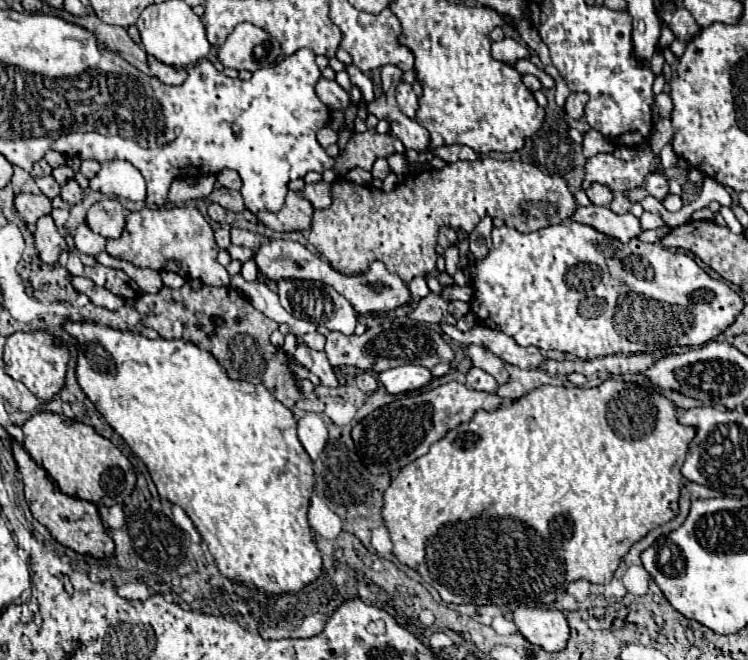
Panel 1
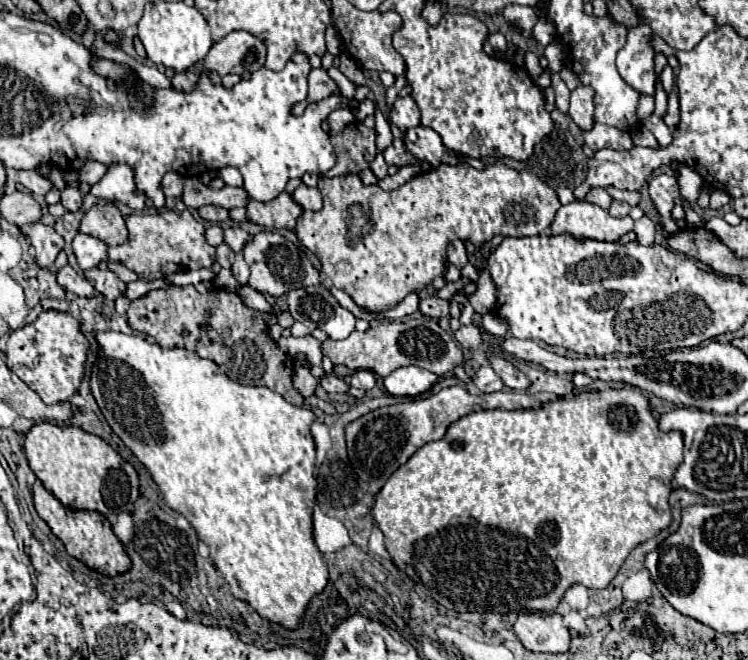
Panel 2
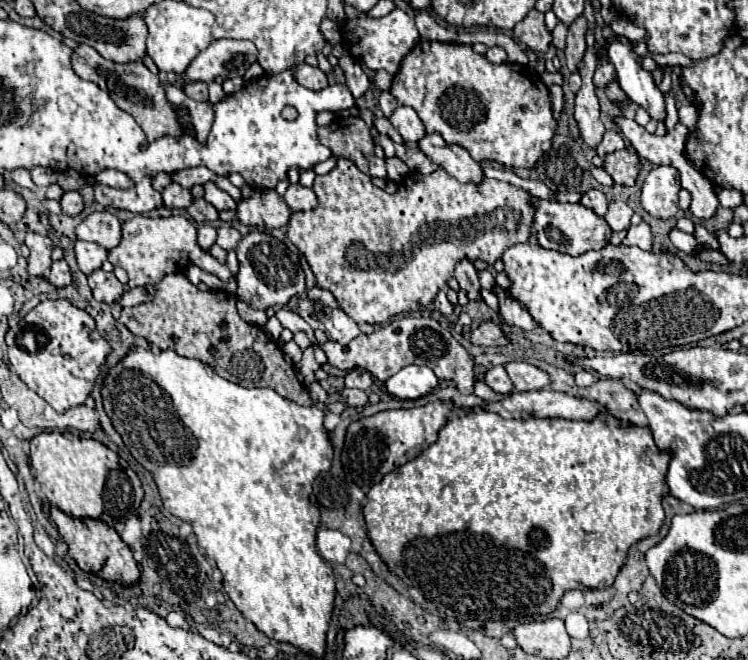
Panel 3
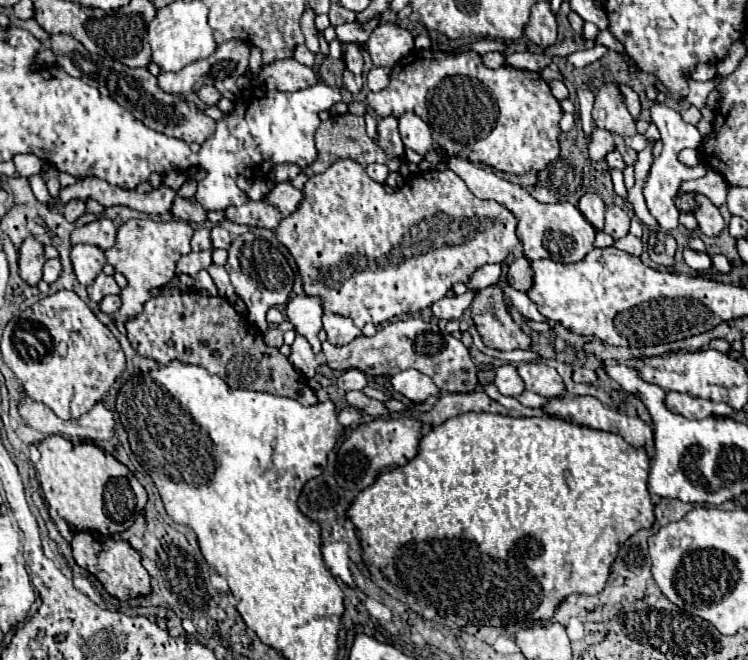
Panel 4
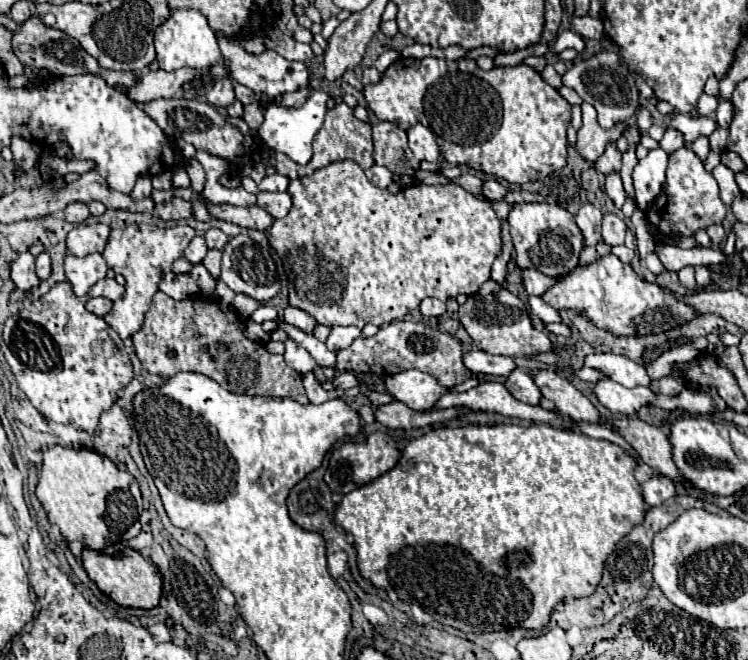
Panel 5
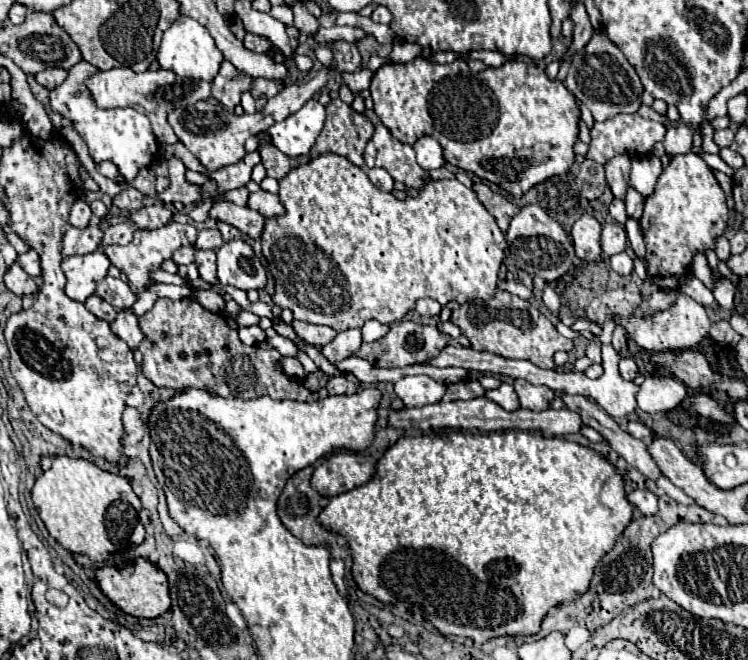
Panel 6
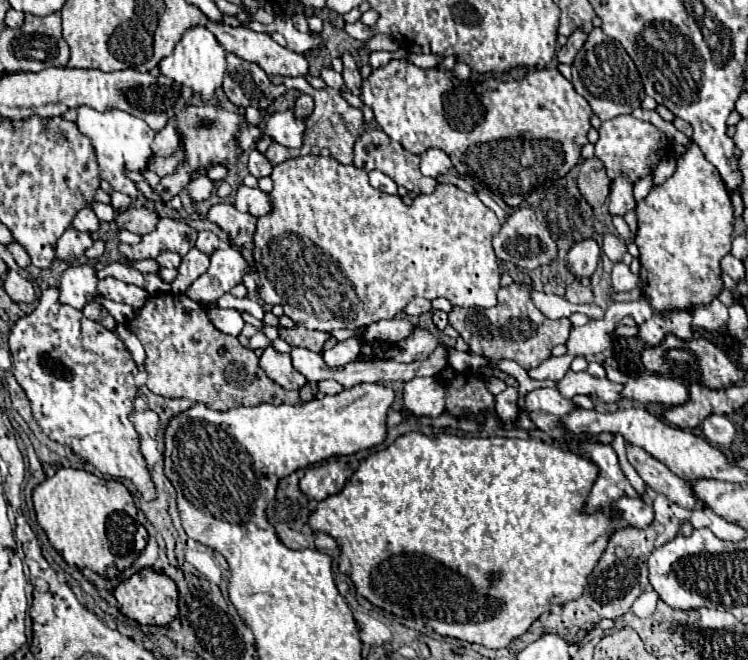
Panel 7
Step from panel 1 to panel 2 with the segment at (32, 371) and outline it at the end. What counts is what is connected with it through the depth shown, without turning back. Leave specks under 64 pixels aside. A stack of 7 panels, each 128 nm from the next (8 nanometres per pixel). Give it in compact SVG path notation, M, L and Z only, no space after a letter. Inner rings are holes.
M48 310L42 312L36 322L10 334L6 344L6 364L42 398L42 402L56 404L66 402L72 394L76 394L84 376L86 352L88 342L78 332L76 320L70 314Z

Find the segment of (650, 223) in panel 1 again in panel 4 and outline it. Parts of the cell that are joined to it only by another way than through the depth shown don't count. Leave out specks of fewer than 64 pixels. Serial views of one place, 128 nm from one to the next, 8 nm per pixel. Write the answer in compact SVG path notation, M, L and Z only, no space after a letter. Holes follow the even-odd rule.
M628 234L628 236L620 238L620 240L616 240L614 246L616 246L618 250L630 252L630 254L634 254L634 256L640 256L640 254L644 252L644 242L642 242L642 238L638 238L638 236L634 236L634 234Z

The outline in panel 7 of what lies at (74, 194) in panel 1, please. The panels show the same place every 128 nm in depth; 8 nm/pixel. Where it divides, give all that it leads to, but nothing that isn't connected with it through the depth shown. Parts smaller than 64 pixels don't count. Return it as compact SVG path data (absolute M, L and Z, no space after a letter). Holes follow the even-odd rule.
M84 206L82 210L76 212L76 216L72 220L72 226L80 232L96 232L98 230L98 218L92 212L90 206Z

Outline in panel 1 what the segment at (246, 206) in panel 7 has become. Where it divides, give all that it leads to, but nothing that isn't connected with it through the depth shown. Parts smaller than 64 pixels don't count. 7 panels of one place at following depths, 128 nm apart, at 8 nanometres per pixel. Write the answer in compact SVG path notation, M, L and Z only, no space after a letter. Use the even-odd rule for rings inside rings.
M316 182L316 184L306 184L306 188L300 192L314 208L328 208L332 204L332 184L326 182Z

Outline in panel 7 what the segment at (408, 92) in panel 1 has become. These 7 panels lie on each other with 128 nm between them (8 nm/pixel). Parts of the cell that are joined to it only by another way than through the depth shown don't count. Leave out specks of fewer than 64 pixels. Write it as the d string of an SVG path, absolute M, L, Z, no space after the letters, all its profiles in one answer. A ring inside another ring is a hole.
M428 148L426 152L420 154L420 170L424 172L424 176L436 178L438 174L446 174L450 168L452 168L452 162L448 154L438 148Z

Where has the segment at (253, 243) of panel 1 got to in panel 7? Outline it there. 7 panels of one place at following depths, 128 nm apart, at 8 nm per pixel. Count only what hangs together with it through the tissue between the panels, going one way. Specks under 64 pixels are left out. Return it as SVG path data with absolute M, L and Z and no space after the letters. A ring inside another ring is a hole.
M200 230L198 232L198 240L196 240L196 248L206 252L206 254L212 254L216 248L220 246L220 240L216 234L212 232L206 232L206 230Z

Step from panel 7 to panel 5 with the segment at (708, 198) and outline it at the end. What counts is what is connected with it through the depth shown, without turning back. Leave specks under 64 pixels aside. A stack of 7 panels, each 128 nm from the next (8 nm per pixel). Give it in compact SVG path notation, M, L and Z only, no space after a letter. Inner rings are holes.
M680 148L670 154L668 170L666 170L666 184L662 194L654 200L654 204L646 210L648 222L662 232L662 236L692 236L700 228L708 228L710 224L720 224L726 216L724 202L718 196L718 184L710 172L704 170L702 160L690 150Z

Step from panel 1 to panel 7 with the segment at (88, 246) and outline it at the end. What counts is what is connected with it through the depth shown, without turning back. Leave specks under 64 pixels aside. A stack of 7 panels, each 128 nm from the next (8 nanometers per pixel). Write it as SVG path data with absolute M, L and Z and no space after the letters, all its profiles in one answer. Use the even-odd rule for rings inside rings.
M86 262L86 264L68 266L60 280L60 302L82 310L86 302L96 298L98 282L100 280L92 264Z

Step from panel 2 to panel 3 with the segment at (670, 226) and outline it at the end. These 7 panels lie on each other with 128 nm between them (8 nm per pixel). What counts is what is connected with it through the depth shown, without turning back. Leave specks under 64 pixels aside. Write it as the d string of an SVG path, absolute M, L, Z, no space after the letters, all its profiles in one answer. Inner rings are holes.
M652 168L642 186L642 206L650 216L668 220L678 214L678 192L680 176L674 168ZM672 228L672 230L670 230L670 240L672 240L672 244L674 244L678 250L682 250L682 252L686 252L686 254L690 254L690 256L700 248L700 244L696 242L694 236L690 236L690 234L686 234L686 232L678 230L678 228Z

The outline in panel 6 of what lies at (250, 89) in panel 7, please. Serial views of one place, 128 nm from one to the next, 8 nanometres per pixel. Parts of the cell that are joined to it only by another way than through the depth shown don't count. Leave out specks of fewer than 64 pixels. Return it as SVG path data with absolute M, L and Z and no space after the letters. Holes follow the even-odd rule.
M224 60L218 76L212 80L212 98L228 110L234 110L234 106L240 104L240 94L250 90L250 86L252 80L248 80L248 76L240 76L240 72Z

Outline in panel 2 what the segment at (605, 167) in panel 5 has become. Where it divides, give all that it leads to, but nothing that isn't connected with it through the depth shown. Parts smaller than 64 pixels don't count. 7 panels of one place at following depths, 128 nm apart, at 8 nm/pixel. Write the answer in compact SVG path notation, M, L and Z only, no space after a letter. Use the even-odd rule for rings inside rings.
M578 86L572 94L570 94L570 118L582 128L582 130L590 130L594 124L594 104L592 104L592 88L588 86Z

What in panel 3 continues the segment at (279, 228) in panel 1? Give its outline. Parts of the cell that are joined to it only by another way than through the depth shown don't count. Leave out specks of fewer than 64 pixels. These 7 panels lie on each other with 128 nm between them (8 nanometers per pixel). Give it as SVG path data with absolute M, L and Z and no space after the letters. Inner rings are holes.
M256 190L252 198L238 204L236 214L238 220L246 226L286 228L292 210L276 190Z

